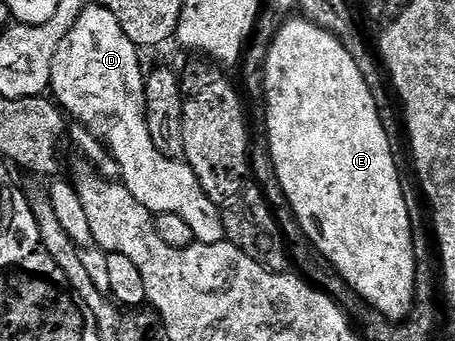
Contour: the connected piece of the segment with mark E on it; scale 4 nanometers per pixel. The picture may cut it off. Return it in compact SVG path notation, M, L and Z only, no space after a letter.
M292 17L281 22L268 46L268 56L262 68L264 79L264 127L268 137L268 148L274 161L274 169L278 173L278 181L282 185L288 204L292 206L292 214L296 223L310 237L310 241L326 258L328 263L340 274L357 293L364 298L378 313L393 321L407 319L412 311L412 304L416 302L416 254L412 233L412 215L408 212L408 199L404 196L404 187L400 184L400 171L396 168L396 155L392 152L392 143L388 140L388 131L380 120L382 108L377 105L374 93L370 93L370 85L366 85L366 77L362 77L362 69L354 65L354 57L342 44L337 36L329 31L323 31L317 23L311 23L303 17Z

